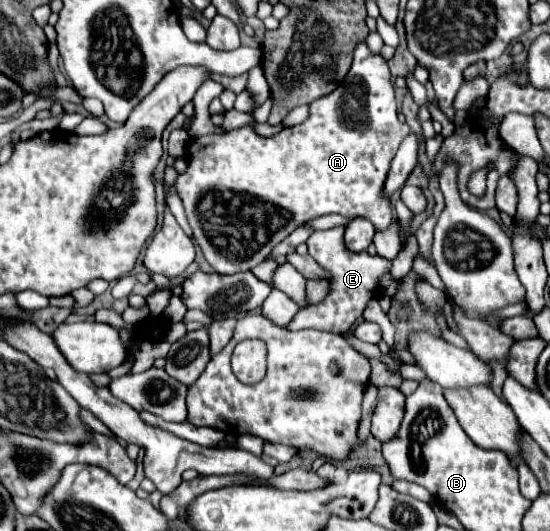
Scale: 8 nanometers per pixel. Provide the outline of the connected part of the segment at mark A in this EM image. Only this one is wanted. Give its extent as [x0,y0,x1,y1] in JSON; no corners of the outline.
[175,42,411,274]

